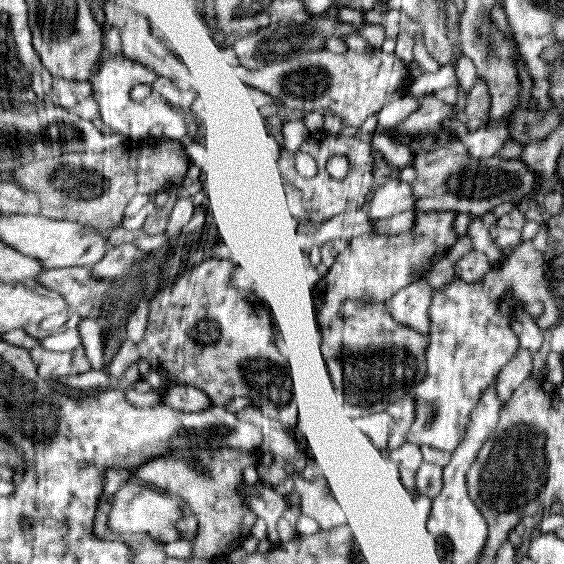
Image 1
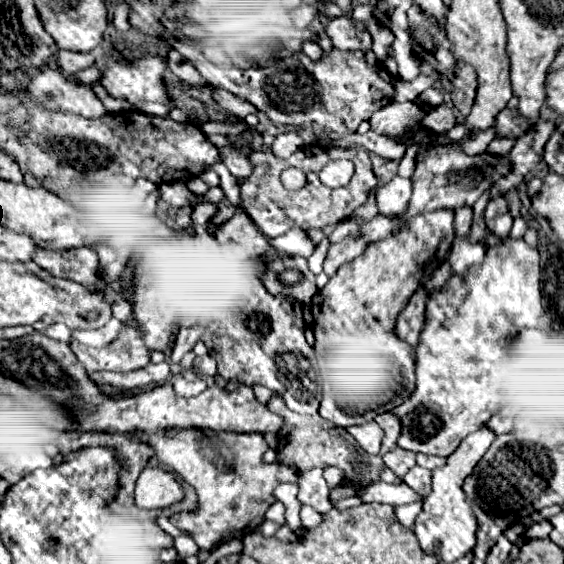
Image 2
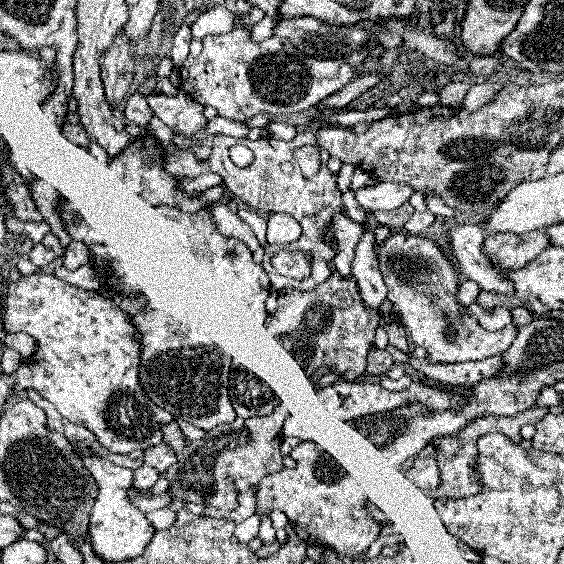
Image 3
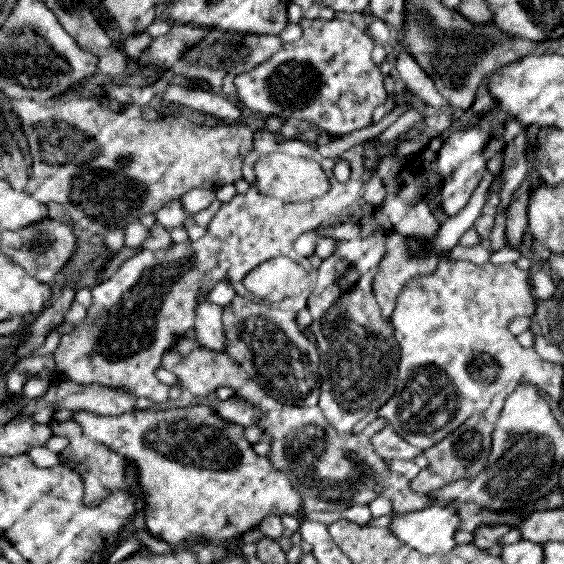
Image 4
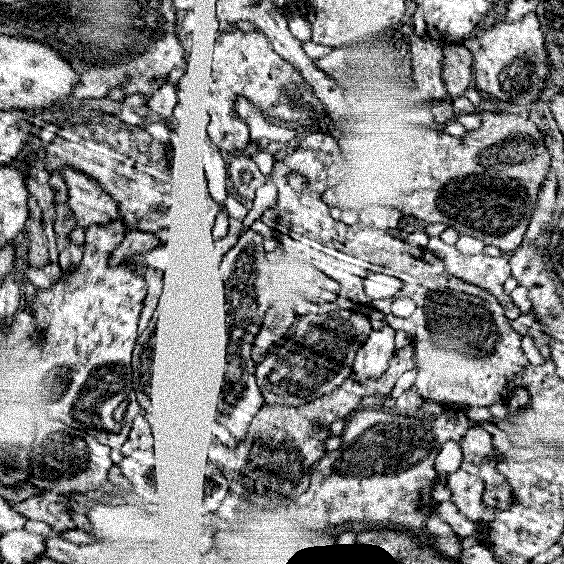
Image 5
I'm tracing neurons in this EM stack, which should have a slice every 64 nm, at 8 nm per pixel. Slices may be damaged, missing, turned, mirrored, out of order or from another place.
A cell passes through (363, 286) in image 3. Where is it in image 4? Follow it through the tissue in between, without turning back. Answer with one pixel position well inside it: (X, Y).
(210, 335)

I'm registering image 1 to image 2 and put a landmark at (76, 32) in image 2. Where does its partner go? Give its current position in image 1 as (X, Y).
(74, 65)

